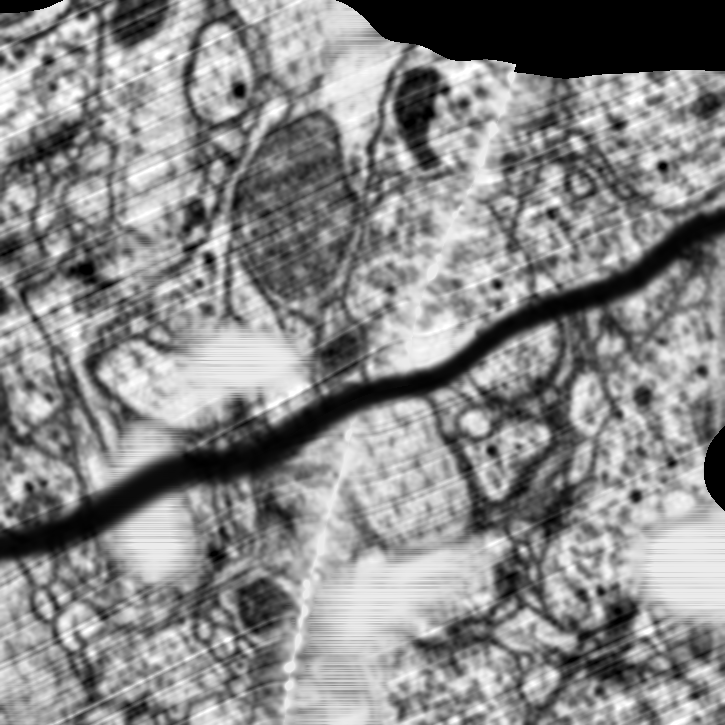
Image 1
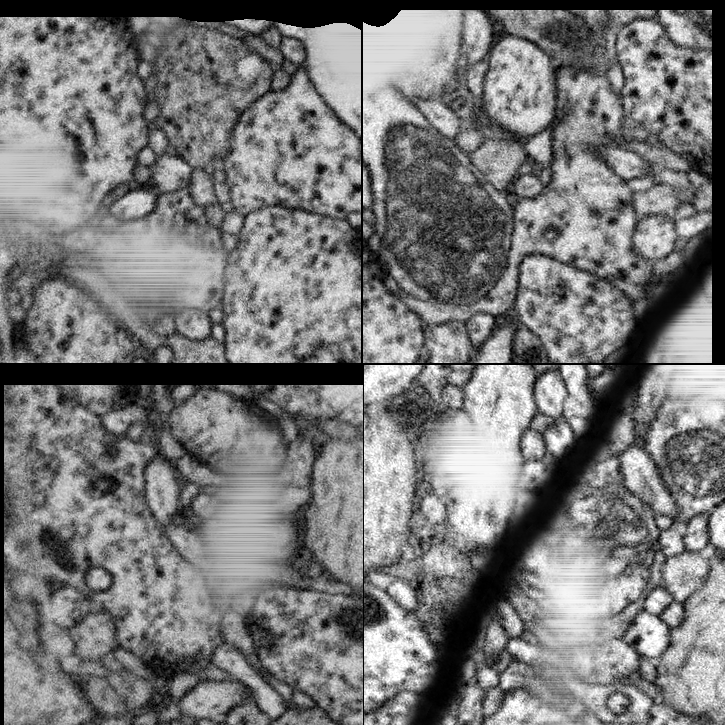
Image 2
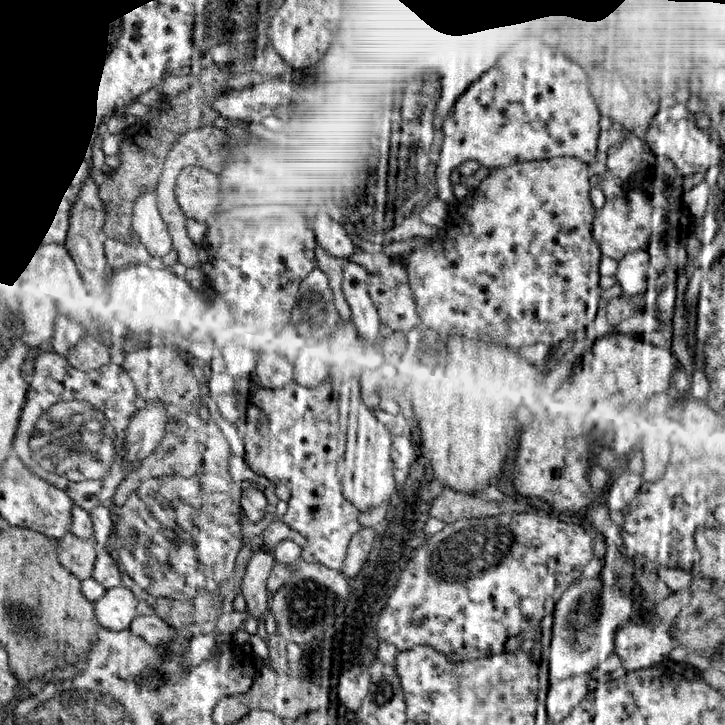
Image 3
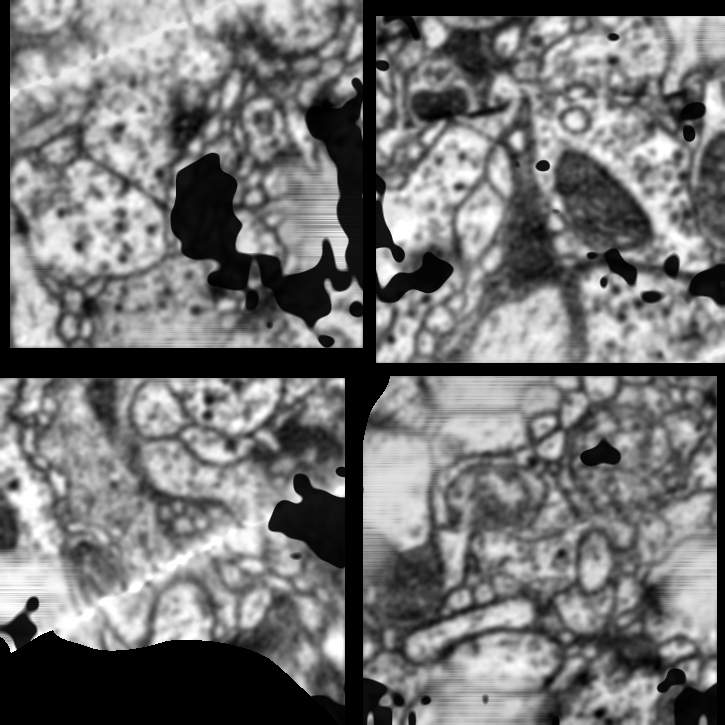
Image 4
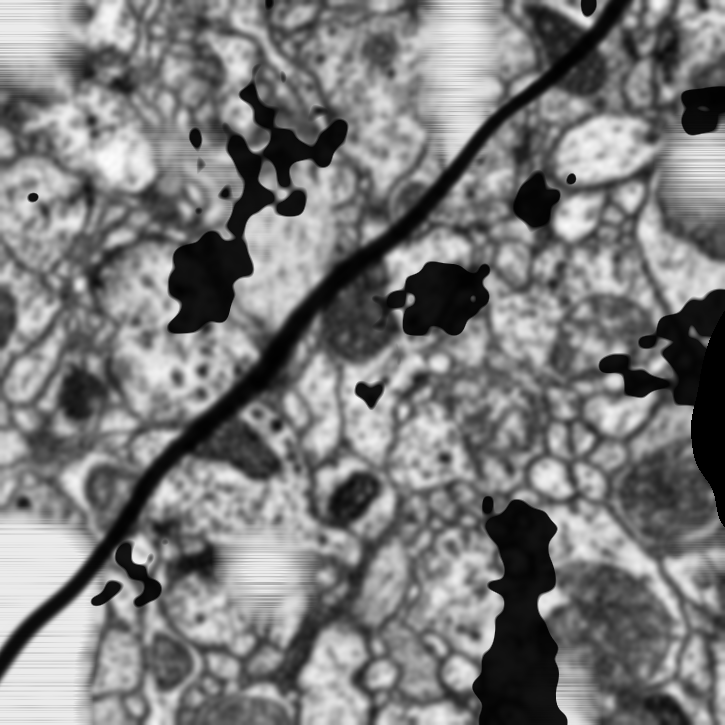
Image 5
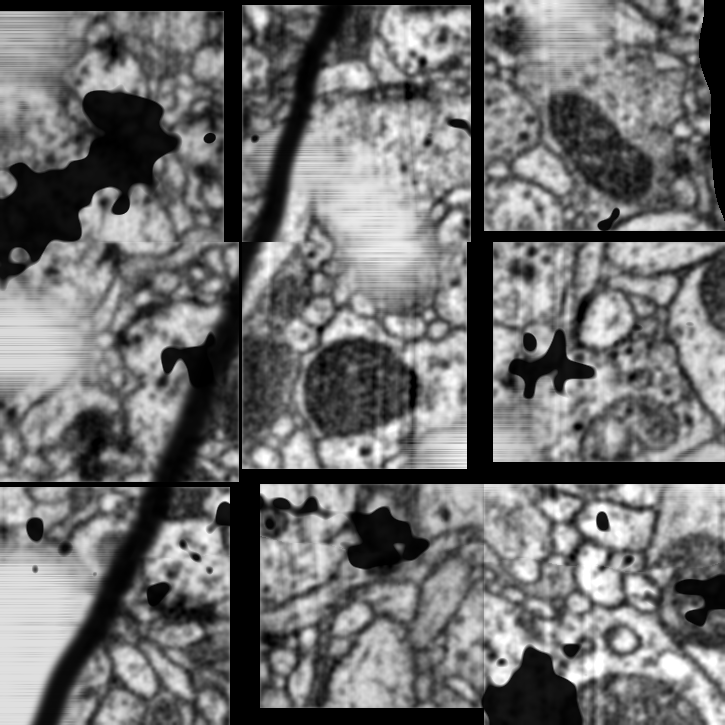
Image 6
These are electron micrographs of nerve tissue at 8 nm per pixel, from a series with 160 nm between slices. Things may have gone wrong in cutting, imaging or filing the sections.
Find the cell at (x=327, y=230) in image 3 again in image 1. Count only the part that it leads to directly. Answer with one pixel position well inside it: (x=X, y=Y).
(x=160, y=202)

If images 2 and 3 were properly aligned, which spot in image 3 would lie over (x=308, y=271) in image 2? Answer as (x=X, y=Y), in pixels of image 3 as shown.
(x=519, y=220)

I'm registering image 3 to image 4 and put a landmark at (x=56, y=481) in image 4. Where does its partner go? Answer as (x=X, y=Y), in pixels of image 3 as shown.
(x=143, y=94)

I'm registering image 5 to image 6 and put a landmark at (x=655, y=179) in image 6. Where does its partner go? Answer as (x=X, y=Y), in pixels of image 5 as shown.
(x=615, y=71)

